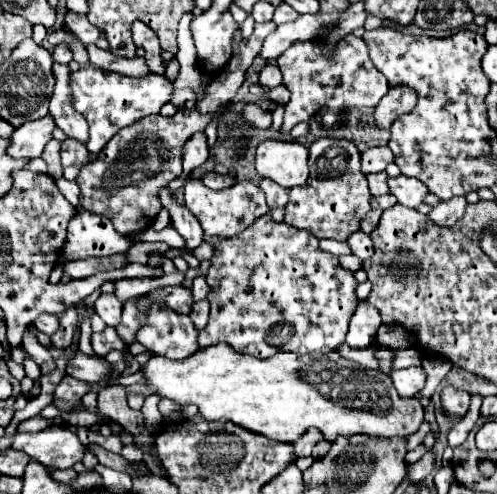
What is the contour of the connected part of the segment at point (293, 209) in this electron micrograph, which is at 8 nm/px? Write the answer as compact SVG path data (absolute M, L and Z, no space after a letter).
M321 138L309 146L309 166L309 182L289 192L285 224L303 230L313 230L317 238L333 238L343 242L359 230L361 218L371 210L371 194L367 188L365 174L361 174L359 150L353 142L347 140Z

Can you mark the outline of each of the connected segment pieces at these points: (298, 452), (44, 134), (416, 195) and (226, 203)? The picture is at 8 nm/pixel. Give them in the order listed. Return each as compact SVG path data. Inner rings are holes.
M309 432L309 434L303 434L295 444L293 444L293 452L295 452L295 458L303 458L303 456L311 456L311 450L313 446L319 442L317 434Z
M47 114L41 120L25 122L25 126L17 128L11 136L9 154L13 158L39 158L45 144L51 140L51 132L55 130L55 120L51 114Z
M403 174L397 178L389 178L389 192L397 198L397 204L407 206L407 208L415 208L423 204L423 198L429 194L425 190L425 184Z
M195 178L185 180L185 206L201 222L207 236L221 236L221 238L231 238L243 232L269 210L265 204L265 196L261 194L261 188L243 180L235 182L235 186L221 192L213 192L201 180L195 180Z

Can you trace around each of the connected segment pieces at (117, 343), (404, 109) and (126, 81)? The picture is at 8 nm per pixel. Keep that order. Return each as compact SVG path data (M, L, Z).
M105 328L101 334L93 334L91 336L91 344L93 344L93 350L97 356L107 356L111 350L125 350L125 342L123 338L117 334L115 328Z
M395 86L391 88L385 98L375 108L375 122L379 128L389 130L391 124L403 116L409 114L417 104L417 92L409 86Z
M85 66L79 68L79 72L71 72L69 76L71 84L71 104L73 108L85 116L89 122L89 142L87 150L91 154L99 154L105 142L113 138L121 128L131 126L133 122L159 114L159 110L171 100L173 94L173 82L159 74L147 74L145 78L129 78L117 72L107 72L101 68Z

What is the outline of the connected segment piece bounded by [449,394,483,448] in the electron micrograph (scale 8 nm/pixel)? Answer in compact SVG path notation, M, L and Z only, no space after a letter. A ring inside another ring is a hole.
M471 394L471 406L469 406L469 412L451 428L449 432L449 446L451 448L457 448L465 442L467 434L471 432L471 428L475 426L477 418L479 418L479 408L481 408L481 396L479 394Z

